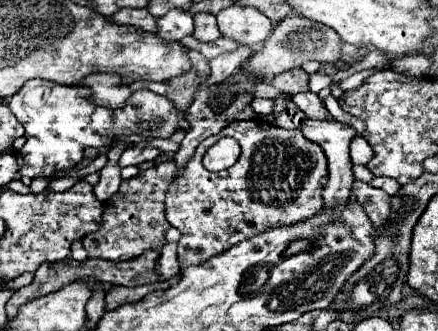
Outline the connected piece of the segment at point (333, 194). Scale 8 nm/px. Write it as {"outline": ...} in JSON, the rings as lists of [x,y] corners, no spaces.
{"outline":[[[306,119],[306,123],[300,127],[300,131],[304,133],[306,139],[318,143],[322,147],[322,151],[326,153],[330,179],[328,179],[328,183],[326,183],[326,187],[322,191],[324,209],[334,211],[334,215],[342,215],[338,211],[338,205],[348,203],[348,197],[350,197],[348,187],[352,185],[352,179],[354,179],[352,177],[352,161],[350,161],[350,155],[348,155],[348,145],[356,137],[356,131],[350,125],[344,125],[344,123],[338,123],[338,121],[318,121],[318,119]]]}

